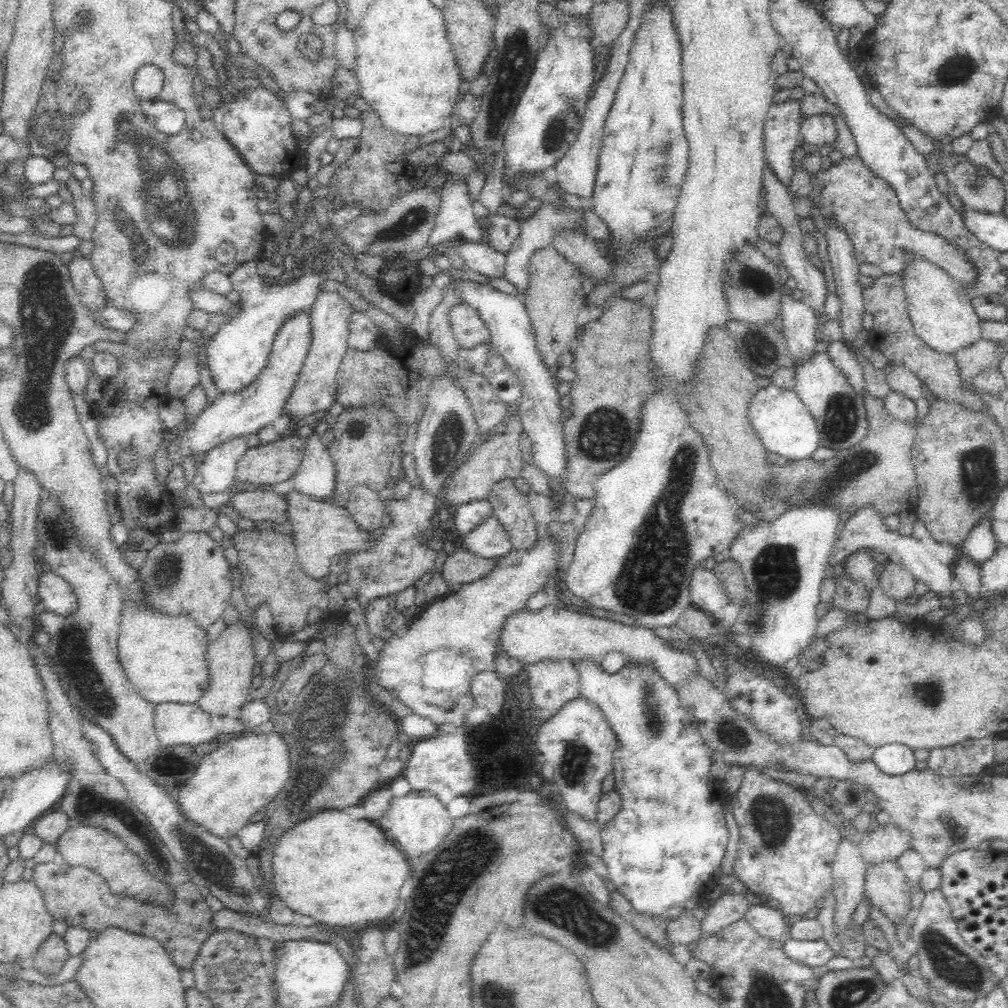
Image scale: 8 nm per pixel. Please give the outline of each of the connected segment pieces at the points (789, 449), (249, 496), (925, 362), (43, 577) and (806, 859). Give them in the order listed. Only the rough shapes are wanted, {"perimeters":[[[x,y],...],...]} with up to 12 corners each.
{"perimeters":[[[770,382],[749,400],[754,432],[770,452],[806,458],[816,420],[794,387]],[[238,491],[226,500],[241,517],[273,520],[287,513],[287,494]],[[884,275],[863,288],[873,315],[867,341],[917,374],[936,399],[964,399],[955,356],[916,335],[903,283]],[[55,572],[39,573],[42,608],[58,617],[79,609],[71,583]],[[745,768],[734,876],[784,915],[832,889],[839,830]]]}

